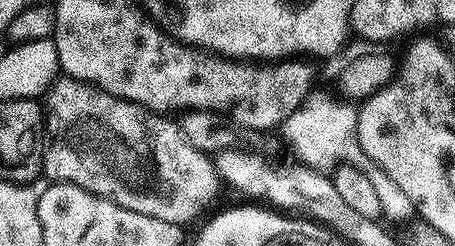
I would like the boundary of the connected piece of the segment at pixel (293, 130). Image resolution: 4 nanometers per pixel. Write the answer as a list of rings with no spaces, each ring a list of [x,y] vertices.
[[[314,90],[305,98],[302,106],[294,110],[294,114],[281,122],[278,135],[288,143],[289,150],[296,155],[293,157],[307,168],[317,168],[318,171],[327,173],[338,164],[349,164],[356,170],[362,170],[362,174],[366,174],[366,179],[374,185],[374,190],[378,193],[385,221],[407,222],[413,219],[416,216],[414,202],[410,202],[410,197],[390,179],[390,174],[386,174],[386,170],[382,170],[382,166],[378,166],[378,162],[374,162],[374,158],[366,154],[362,142],[358,140],[357,105],[349,102],[343,95],[340,96]]]

